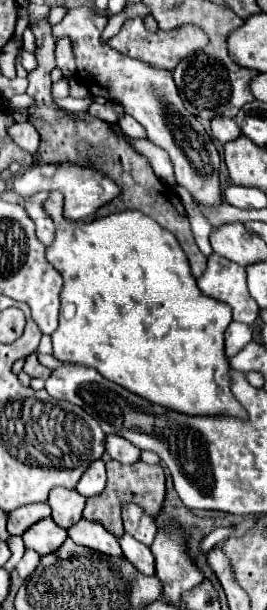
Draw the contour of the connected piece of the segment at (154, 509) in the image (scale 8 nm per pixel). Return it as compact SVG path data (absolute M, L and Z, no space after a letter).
M110 460L110 462L106 462L106 472L108 472L108 484L106 484L104 492L86 500L86 508L82 514L86 520L100 522L108 532L112 532L116 538L120 538L124 534L124 526L122 526L124 502L138 504L140 508L144 508L144 512L148 516L156 518L160 514L162 504L166 500L166 474L160 464L146 464L142 460L138 460L134 464L120 464L116 460Z

